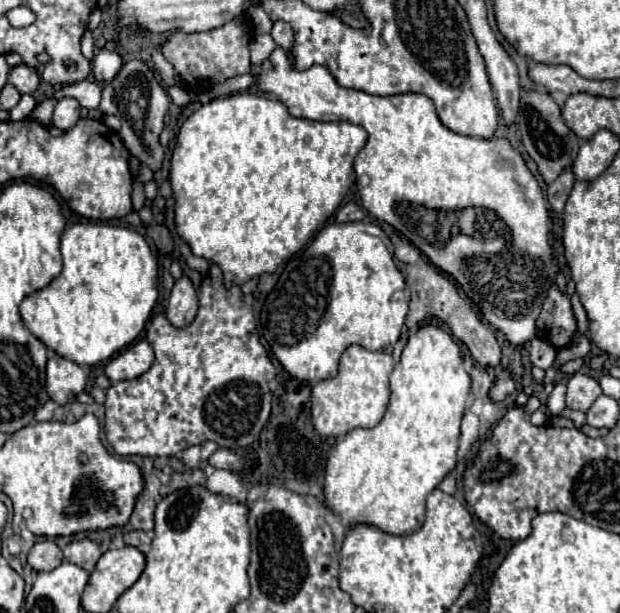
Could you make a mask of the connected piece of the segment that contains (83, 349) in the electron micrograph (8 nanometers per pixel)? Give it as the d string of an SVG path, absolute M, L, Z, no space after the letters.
M82 221L69 225L61 236L63 269L45 289L27 295L19 305L25 327L57 355L79 365L97 365L131 345L145 329L157 303L157 261L143 235L129 227L115 227L102 222Z

